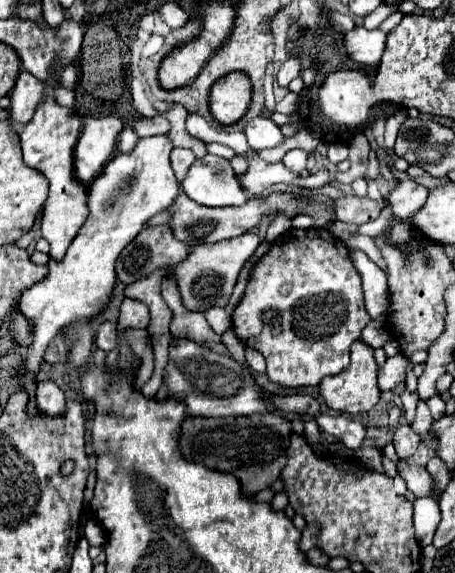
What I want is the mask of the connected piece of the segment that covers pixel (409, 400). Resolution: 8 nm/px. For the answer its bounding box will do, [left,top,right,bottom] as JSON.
[400,393,418,425]

